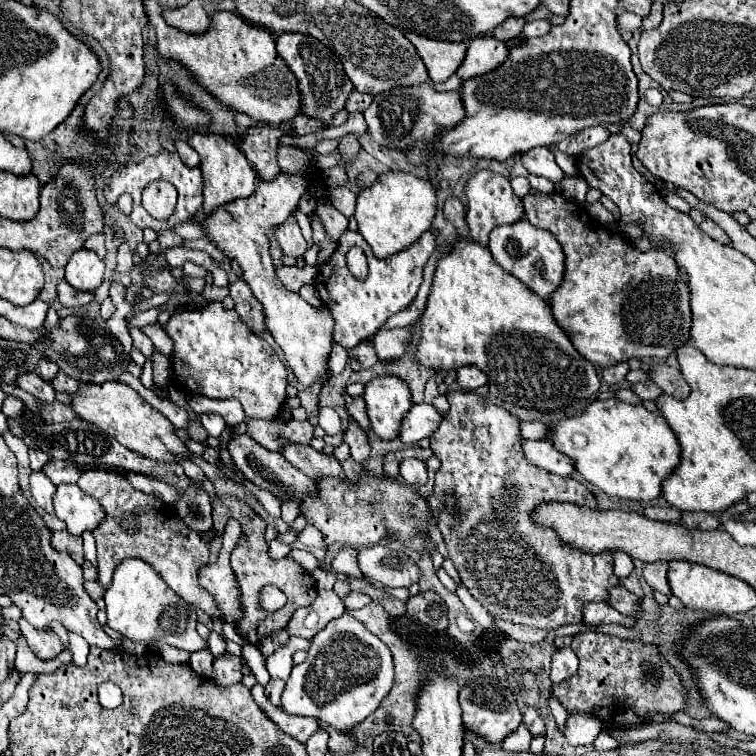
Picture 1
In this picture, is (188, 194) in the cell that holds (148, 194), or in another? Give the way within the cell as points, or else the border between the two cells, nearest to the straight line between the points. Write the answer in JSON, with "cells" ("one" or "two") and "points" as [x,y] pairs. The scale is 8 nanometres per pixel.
{"cells":"two","points":[[173,214],[177,206],[178,191],[172,183],[164,179],[157,179],[156,181],[151,181],[142,192]]}

